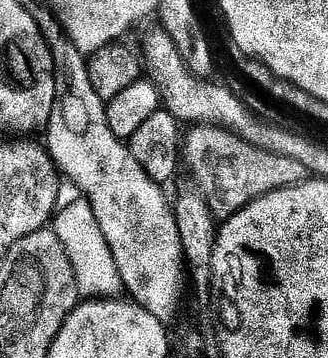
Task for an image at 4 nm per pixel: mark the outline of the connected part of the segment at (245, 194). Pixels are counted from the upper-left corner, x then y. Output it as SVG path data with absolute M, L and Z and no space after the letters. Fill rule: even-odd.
M195 124L186 131L181 154L185 166L191 169L194 189L204 205L216 219L226 220L238 210L243 210L257 198L264 198L274 190L295 186L308 177L305 164L289 160L289 156L279 156L249 144L229 128L214 124Z

